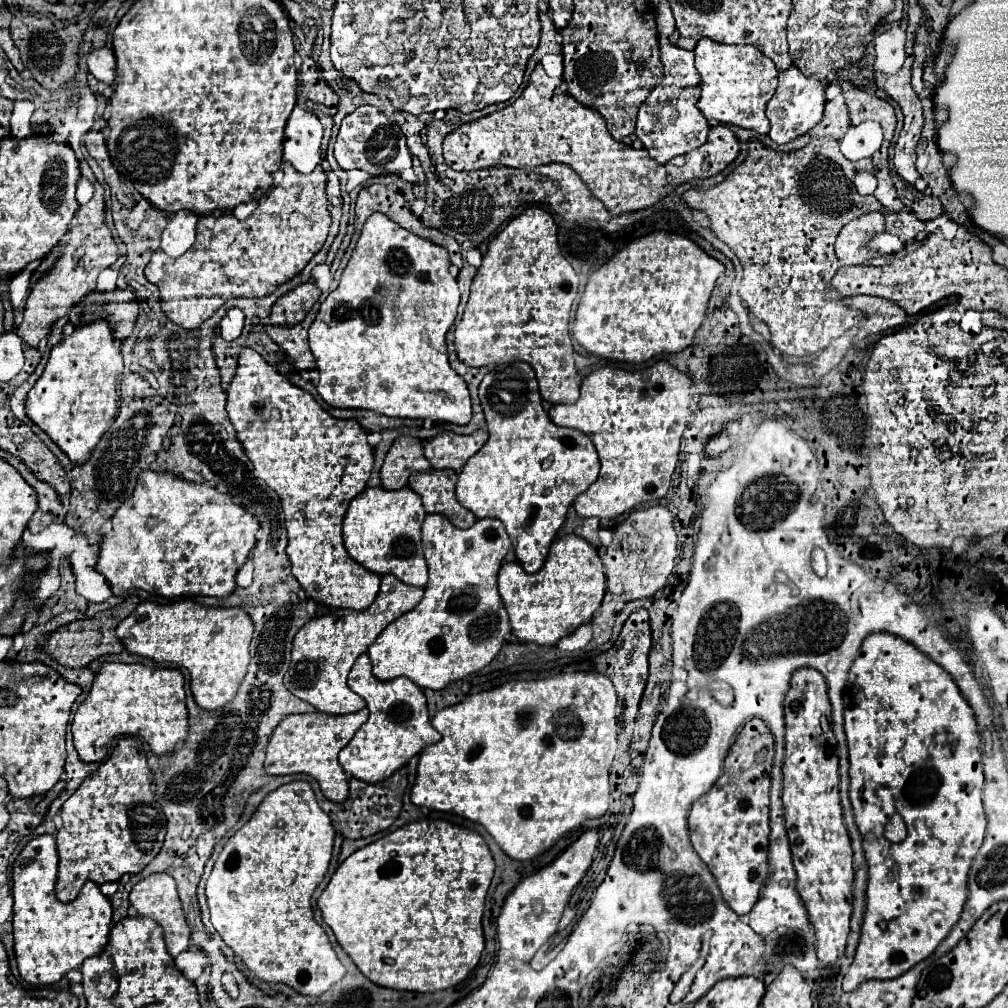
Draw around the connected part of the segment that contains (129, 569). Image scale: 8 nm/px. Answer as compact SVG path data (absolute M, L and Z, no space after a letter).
M144 471L134 487L134 493L128 501L124 501L120 505L120 509L114 513L112 517L112 531L108 535L102 537L100 541L100 555L98 555L98 563L96 563L96 571L102 573L106 577L106 581L110 583L114 595L124 595L128 589L136 587L136 589L144 589L150 594L160 593L164 597L184 597L184 595L210 595L210 597L228 597L236 583L234 577L238 573L238 569L244 565L244 561L248 559L250 549L254 547L254 535L258 531L258 521L252 513L248 513L246 509L242 509L240 505L236 505L232 501L232 497L228 493L220 493L216 487L208 485L208 483L190 483L180 479L178 475L170 473L170 471Z

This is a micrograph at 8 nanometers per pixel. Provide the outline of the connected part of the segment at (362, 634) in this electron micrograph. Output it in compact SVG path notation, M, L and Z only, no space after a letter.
M383 575L380 593L368 609L364 611L334 609L324 617L310 619L294 637L292 663L288 673L284 675L286 689L292 691L292 695L296 695L298 699L308 701L318 711L328 715L346 715L346 713L356 713L364 709L366 707L364 699L346 685L346 677L354 661L368 651L368 647L392 621L412 611L422 601L422 595L424 595L424 589L404 585L393 575Z

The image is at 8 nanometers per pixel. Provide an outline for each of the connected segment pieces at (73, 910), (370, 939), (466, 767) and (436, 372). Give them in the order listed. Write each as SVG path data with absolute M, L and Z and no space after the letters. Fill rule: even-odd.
M54 835L32 839L12 865L12 897L14 897L14 953L20 977L30 985L50 985L60 981L70 969L82 965L84 959L98 955L108 943L112 907L94 881L82 887L80 903L62 903L56 899L56 875L59 856Z
M422 819L352 853L332 875L318 907L340 947L372 983L400 991L434 993L464 981L480 961L484 951L482 913L492 875L490 849L476 831L442 819Z
M562 673L550 679L538 679L538 681L508 681L506 685L494 687L490 691L482 691L476 695L468 695L462 703L446 707L436 713L432 719L432 725L436 731L440 731L442 739L436 745L426 747L420 753L420 763L418 763L418 775L416 783L412 787L412 803L418 807L428 807L436 811L446 811L446 813L456 813L464 819L470 819L474 823L480 823L500 845L500 849L516 859L516 861L526 861L542 855L548 851L562 835L584 823L586 819L596 819L602 817L608 811L608 773L612 767L612 759L616 753L616 689L612 681L600 673Z
M374 213L362 227L360 239L352 251L352 257L348 261L348 265L342 271L342 279L338 289L334 289L326 301L320 305L318 317L310 327L310 351L316 359L316 369L320 373L320 381L316 385L320 397L332 405L332 407L340 407L340 409L370 409L388 417L408 417L408 419L432 419L432 421L446 421L446 423L454 423L454 425L466 425L472 417L472 405L470 405L470 395L468 395L468 387L464 383L462 377L458 377L458 373L450 367L448 363L448 355L446 355L446 333L450 329L450 325L456 319L456 309L460 303L460 291L458 291L458 283L456 279L448 273L450 267L450 257L446 253L446 249L438 249L438 245L434 245L428 239L422 239L406 229L402 229L398 223L394 223L392 219L388 219L384 213ZM348 307L348 313L340 313L340 309Z

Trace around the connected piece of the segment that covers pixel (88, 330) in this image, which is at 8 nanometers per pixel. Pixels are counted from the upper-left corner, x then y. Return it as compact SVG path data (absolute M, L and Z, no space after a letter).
M96 319L76 329L72 335L64 337L64 341L50 351L50 359L42 377L28 391L26 415L70 457L72 463L84 463L118 413L120 381L122 381L120 349L114 345L114 337L108 323L104 319Z

